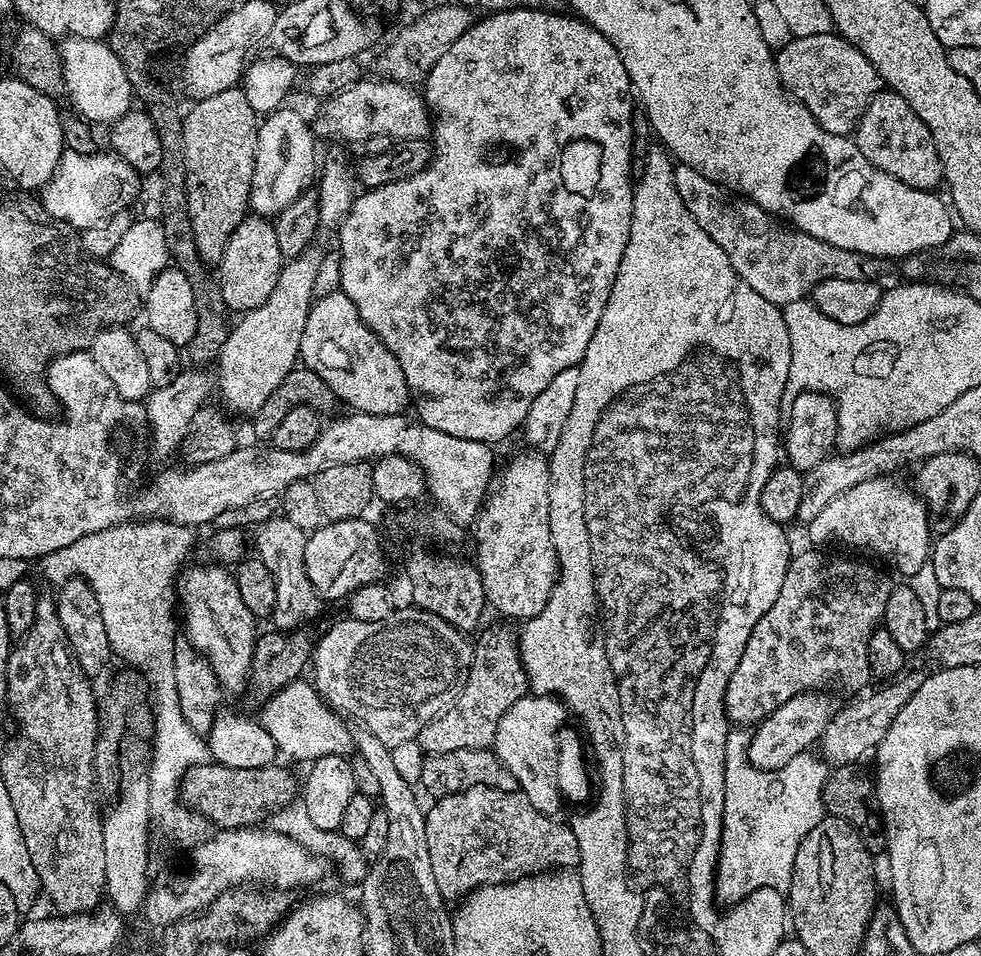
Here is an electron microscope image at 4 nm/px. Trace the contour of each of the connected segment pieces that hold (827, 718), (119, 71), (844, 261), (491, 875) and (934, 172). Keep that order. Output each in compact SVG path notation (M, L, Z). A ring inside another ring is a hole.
M812 690L807 694L801 694L790 698L780 708L775 708L769 716L765 716L759 721L752 738L750 756L757 765L765 768L781 768L790 762L798 754L809 751L812 743L819 741L823 737L826 726L832 720L834 707L828 701L828 696L824 690Z
M68 38L59 45L59 50L64 67L66 96L67 99L72 99L72 104L76 107L73 109L80 116L89 122L111 122L128 115L134 104L132 83L118 54L114 54L111 43L103 39Z
M677 163L675 169L676 185L684 205L710 238L722 246L736 273L755 292L762 294L766 302L777 306L798 302L805 299L817 284L832 276L870 280L877 275L879 259L863 256L850 248L839 248L814 238L809 232L801 232L773 218L768 209L758 207L753 200L745 200L743 195L733 194L710 182L690 166Z
M475 784L461 792L439 797L433 804L436 805L427 809L425 818L427 849L430 850L434 882L438 882L438 890L442 893L467 894L481 884L504 882L541 866L572 866L579 861L578 838L571 827L552 820L556 818L547 812L539 812L519 790Z
M881 91L868 103L860 125L856 127L854 143L856 151L860 152L862 158L870 162L872 167L886 170L888 176L892 176L901 184L908 184L913 190L936 190L944 184L944 167L938 158L938 150L934 146L934 138L926 122L922 122L922 118L918 118L914 110L910 110L910 102L906 102L906 98L902 98L897 92Z

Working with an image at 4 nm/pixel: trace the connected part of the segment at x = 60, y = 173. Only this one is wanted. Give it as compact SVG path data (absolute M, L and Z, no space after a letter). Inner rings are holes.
M99 150L92 155L61 156L55 174L42 189L42 203L50 215L77 230L85 230L137 203L137 197L128 196L128 172L135 172L136 168L118 155L103 154Z

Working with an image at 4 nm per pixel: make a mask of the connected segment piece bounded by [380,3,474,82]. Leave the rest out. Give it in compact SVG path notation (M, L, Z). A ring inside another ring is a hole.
M444 4L441 8L432 8L429 12L422 13L413 24L406 25L381 54L380 68L384 71L381 73L389 80L423 81L438 62L438 58L442 58L442 54L450 50L452 43L462 38L462 34L474 23L473 9L460 4Z

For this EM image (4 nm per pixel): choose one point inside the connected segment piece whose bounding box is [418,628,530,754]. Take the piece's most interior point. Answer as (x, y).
(497, 679)

